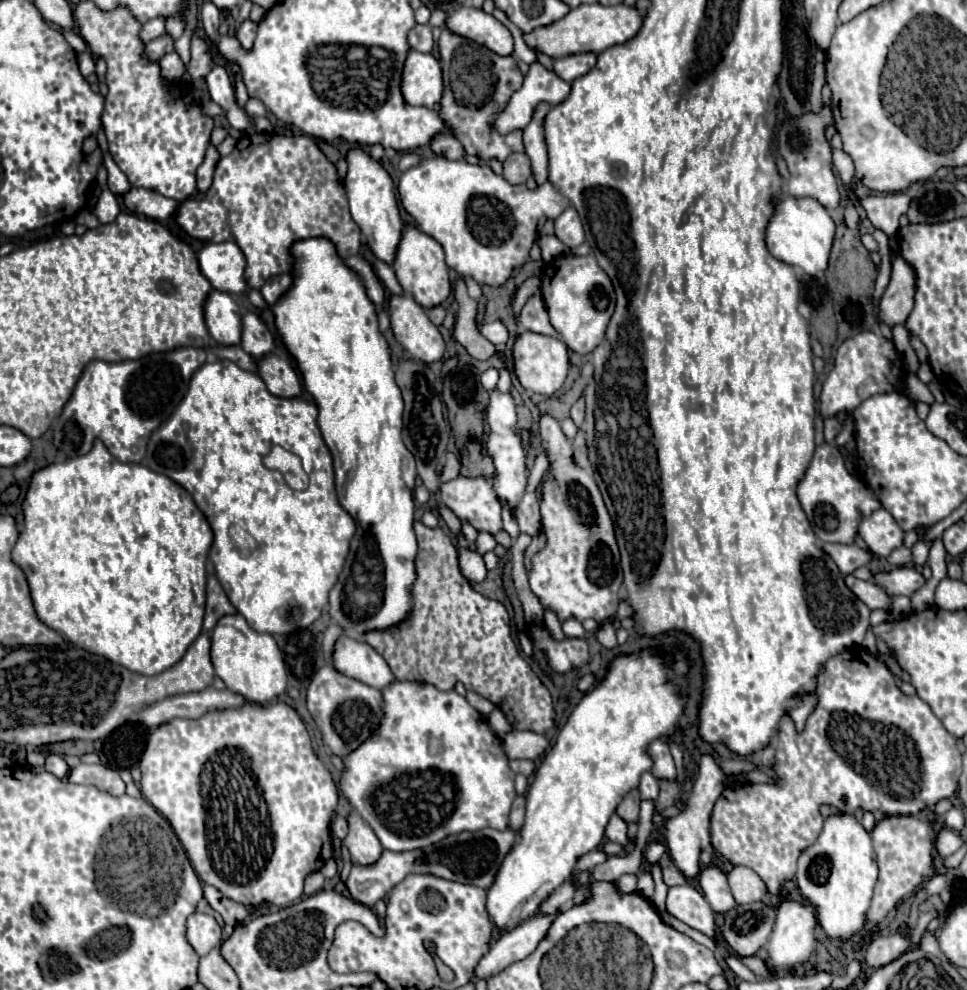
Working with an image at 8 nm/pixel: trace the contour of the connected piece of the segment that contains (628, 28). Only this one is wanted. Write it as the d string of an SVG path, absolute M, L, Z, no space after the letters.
M582 4L578 8L572 8L560 22L534 30L532 34L524 34L524 40L532 50L542 50L550 58L556 58L556 54L578 54L580 50L596 50L596 54L600 54L610 46L632 40L640 32L642 22L644 16L636 10L636 6Z

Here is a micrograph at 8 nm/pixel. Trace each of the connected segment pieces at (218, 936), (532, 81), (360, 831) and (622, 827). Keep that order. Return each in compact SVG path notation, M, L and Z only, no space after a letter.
M194 912L192 916L188 916L186 928L186 940L198 952L198 956L206 956L212 948L218 948L222 942L222 928L212 914Z
M540 62L530 64L528 74L520 90L516 90L506 108L496 114L494 128L498 134L510 134L514 130L524 130L534 116L534 110L540 102L558 106L570 94L570 82L562 80L554 70L546 70Z
M350 814L348 816L348 836L344 838L344 846L350 852L350 858L356 860L360 866L370 866L376 864L376 860L382 854L382 844L376 838L374 830L358 816L358 814Z
M612 814L612 818L608 820L606 838L608 838L610 842L622 844L624 848L630 848L630 846L632 846L630 838L628 838L628 824L626 824L618 814Z

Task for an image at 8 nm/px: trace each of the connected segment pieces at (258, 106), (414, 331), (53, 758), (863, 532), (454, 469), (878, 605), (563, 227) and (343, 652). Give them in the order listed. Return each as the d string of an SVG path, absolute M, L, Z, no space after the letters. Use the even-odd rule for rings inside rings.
M250 98L250 100L246 102L244 110L246 110L246 114L248 114L250 118L252 118L252 116L264 116L264 114L266 114L266 108L264 108L264 104L262 104L258 98Z
M390 296L388 312L394 338L418 360L432 364L440 362L446 344L438 328L430 322L428 312L414 302L412 296Z
M50 754L50 756L46 758L46 770L48 770L48 772L52 772L54 776L58 776L58 778L66 778L70 768L68 768L68 764L64 762L64 758L62 758L62 756Z
M884 508L874 510L870 516L864 516L858 524L858 534L866 542L868 550L876 556L888 556L894 548L902 546L904 532L898 528L892 514L888 514Z
M448 454L446 456L446 464L444 464L444 472L442 472L440 480L442 482L450 482L456 476L460 476L460 460L454 454Z
M852 574L846 576L848 588L870 608L870 610L892 610L892 596L874 582L864 582L854 578Z
M574 206L566 208L558 218L556 218L556 236L568 246L568 248L576 248L584 242L584 228L580 222L580 216L576 212Z
M340 638L334 646L334 668L372 688L386 688L394 682L390 666L364 642Z

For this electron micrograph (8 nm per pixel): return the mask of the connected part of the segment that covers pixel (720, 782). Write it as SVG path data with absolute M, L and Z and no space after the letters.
M702 756L698 768L700 768L700 772L698 772L698 778L694 782L692 794L690 794L684 810L678 816L664 822L666 846L670 852L670 858L686 880L696 880L700 876L700 852L710 848L710 814L712 814L716 800L728 786L728 776L722 774L722 770L718 768L718 764L714 762L712 756Z

